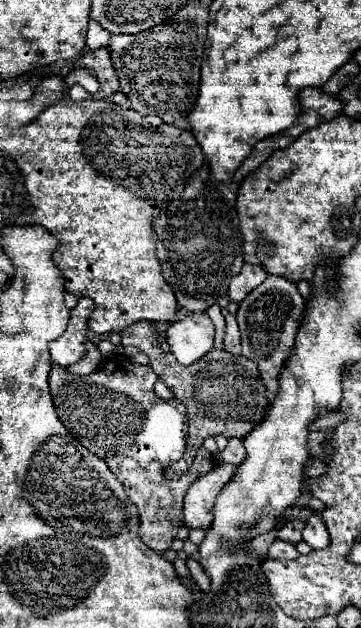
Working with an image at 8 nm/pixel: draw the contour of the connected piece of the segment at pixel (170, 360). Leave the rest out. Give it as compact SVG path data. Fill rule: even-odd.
M134 323L130 327L130 335L122 335L122 345L128 347L138 347L140 351L144 351L150 357L150 367L152 371L158 375L158 379L162 383L166 383L166 387L172 389L174 397L178 401L184 403L184 407L188 409L188 441L186 441L186 451L182 455L180 461L176 461L174 465L164 469L164 477L166 479L178 479L180 475L184 475L192 461L196 451L202 447L204 439L208 437L216 437L216 435L224 435L226 439L238 437L244 439L244 435L248 435L248 431L252 431L252 427L256 427L256 423L260 423L260 419L264 419L268 407L270 407L270 399L266 395L266 387L262 385L260 373L256 363L252 363L250 359L242 357L242 355L232 355L228 351L208 351L208 355L204 355L198 363L192 363L188 367L180 365L176 361L176 357L172 353L162 353L160 345L158 345L158 331L156 327L152 327L150 323Z

